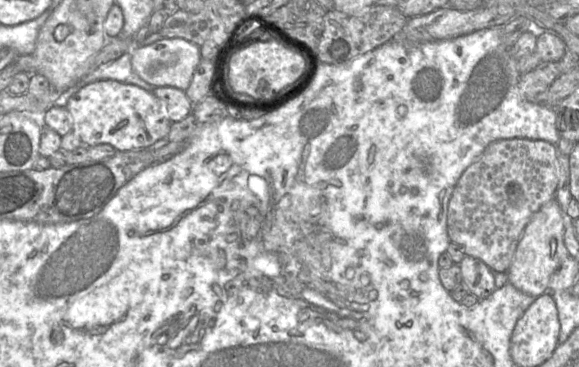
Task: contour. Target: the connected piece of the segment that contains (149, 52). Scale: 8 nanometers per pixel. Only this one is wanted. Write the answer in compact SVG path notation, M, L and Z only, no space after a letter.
M163 38L155 43L131 49L133 71L146 83L154 87L174 87L185 91L201 60L199 47L182 38Z

